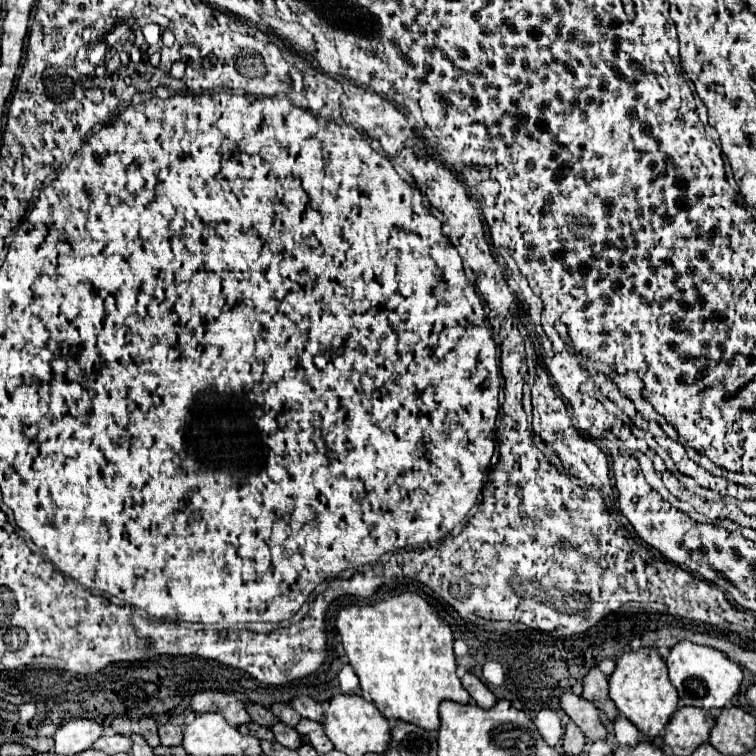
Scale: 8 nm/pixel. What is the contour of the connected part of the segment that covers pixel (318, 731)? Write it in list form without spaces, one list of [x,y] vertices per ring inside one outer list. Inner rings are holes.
[[[304,718],[304,720],[300,720],[300,724],[296,726],[296,730],[298,730],[300,736],[308,738],[308,744],[312,744],[318,754],[326,754],[326,752],[334,750],[332,742],[324,734],[324,728],[322,728],[320,722],[312,722],[312,720]]]

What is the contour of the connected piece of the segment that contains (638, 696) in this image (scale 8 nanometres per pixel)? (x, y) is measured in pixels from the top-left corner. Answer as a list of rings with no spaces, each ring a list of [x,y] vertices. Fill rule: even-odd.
[[[640,648],[636,652],[622,654],[616,660],[616,670],[610,680],[610,698],[614,700],[620,716],[628,718],[642,734],[656,738],[664,732],[672,714],[678,710],[678,692],[668,678],[664,660],[656,648]]]

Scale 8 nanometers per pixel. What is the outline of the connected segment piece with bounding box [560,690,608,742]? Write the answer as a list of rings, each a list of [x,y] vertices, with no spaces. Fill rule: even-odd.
[[[566,690],[560,698],[562,710],[568,714],[568,718],[584,732],[584,736],[590,742],[598,742],[598,740],[606,740],[608,738],[608,730],[600,720],[600,712],[594,704],[590,704],[584,698],[578,698],[576,694],[572,694],[570,690]]]

